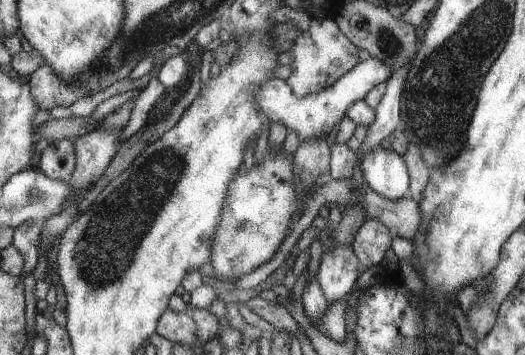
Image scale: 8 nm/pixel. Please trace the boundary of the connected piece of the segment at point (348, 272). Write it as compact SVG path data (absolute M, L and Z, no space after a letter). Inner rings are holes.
M350 246L329 248L321 254L317 284L327 302L335 302L352 292L361 268Z

